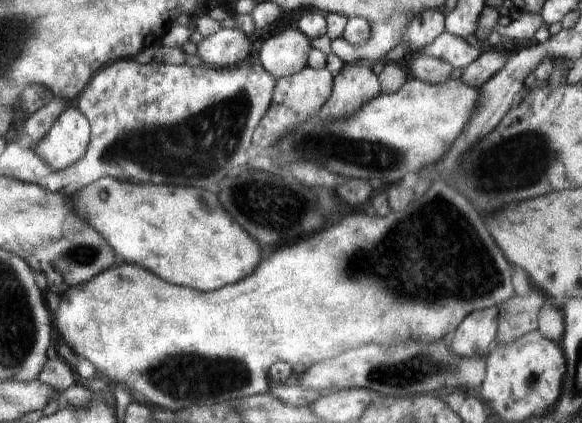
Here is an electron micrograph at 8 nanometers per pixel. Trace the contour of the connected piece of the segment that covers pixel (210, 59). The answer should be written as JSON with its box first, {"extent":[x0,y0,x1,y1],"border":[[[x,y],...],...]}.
{"extent":[197,27,249,68],"border":[[[223,27],[197,46],[203,64],[218,68],[234,67],[249,56],[249,38],[239,29]]]}

